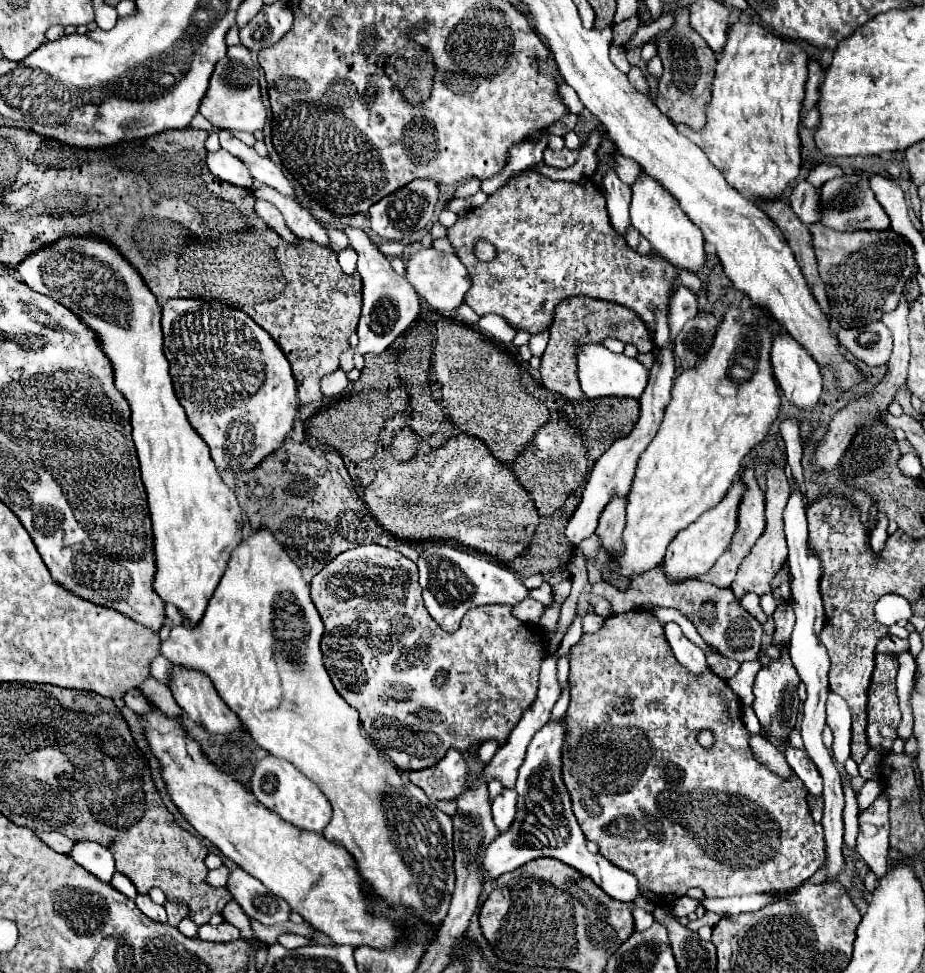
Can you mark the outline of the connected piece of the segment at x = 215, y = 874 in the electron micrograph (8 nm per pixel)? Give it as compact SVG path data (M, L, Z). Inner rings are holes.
M225 865L219 867L219 869L213 869L213 871L207 873L205 883L211 885L211 887L223 887L223 885L225 885L225 877L227 877L227 873L229 873L229 869L227 869Z

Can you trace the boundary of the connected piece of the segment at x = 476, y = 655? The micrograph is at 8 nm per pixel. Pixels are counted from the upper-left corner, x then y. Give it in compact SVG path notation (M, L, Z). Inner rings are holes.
M361 545L361 547L347 549L345 553L339 553L329 565L325 565L313 577L311 599L325 623L325 633L323 633L323 641L321 641L323 663L325 663L325 669L327 669L337 693L353 709L357 709L363 729L367 731L373 745L381 753L385 753L401 771L417 771L417 769L435 765L437 761L441 761L441 757L445 757L447 749L451 749L451 747L455 747L463 753L463 749L467 749L469 745L479 745L481 741L487 741L491 737L505 743L513 725L517 725L517 721L521 719L521 713L525 709L529 709L529 705L533 705L533 697L537 695L537 685L539 685L539 665L541 665L541 657L545 653L545 633L539 627L531 627L523 621L517 621L511 615L511 605L473 607L465 613L465 617L455 633L445 633L429 617L429 613L423 605L421 587L417 583L417 565L411 559L407 559L405 555L401 555L389 547L381 547L381 545Z

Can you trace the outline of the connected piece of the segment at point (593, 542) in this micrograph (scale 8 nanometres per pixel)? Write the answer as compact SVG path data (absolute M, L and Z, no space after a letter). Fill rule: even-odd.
M593 533L593 537L585 539L585 541L583 541L579 547L581 547L581 551L583 551L585 559L587 559L589 563L593 563L593 561L597 559L599 549L601 549L601 545L599 545L599 535L597 535L597 533Z

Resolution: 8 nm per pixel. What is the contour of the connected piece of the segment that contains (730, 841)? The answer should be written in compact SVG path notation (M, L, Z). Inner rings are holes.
M629 611L621 615L611 615L605 619L603 627L597 633L583 633L577 645L571 647L571 667L569 667L569 691L571 701L565 715L567 733L565 733L565 747L561 751L561 777L571 795L573 813L579 821L579 827L587 841L599 845L599 853L617 865L623 871L633 873L639 879L639 889L645 899L653 905L669 907L673 899L683 897L691 887L701 887L707 897L733 897L745 893L765 893L765 891L789 891L797 889L803 881L807 881L819 865L825 861L825 841L823 829L819 823L813 821L807 805L807 789L801 781L793 775L789 779L781 779L771 773L765 765L757 763L749 749L749 731L745 731L745 723L741 719L741 701L727 683L705 671L701 677L691 675L681 663L675 659L661 623L657 617L645 611ZM701 729L711 729L715 735L715 743L705 749L697 741L697 733Z

